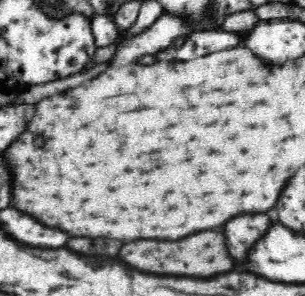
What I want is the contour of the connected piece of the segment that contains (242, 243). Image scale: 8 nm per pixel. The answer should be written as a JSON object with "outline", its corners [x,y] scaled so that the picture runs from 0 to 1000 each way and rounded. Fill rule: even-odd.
{"outline":[[[803,723],[731,764],[731,784],[744,791],[744,838],[770,885],[797,885],[810,872],[816,845],[849,804],[862,804],[882,757],[889,743],[875,723]]]}

